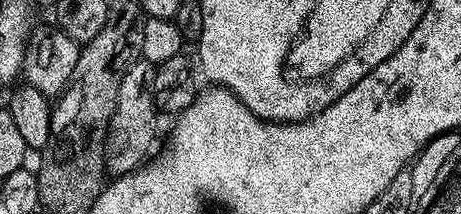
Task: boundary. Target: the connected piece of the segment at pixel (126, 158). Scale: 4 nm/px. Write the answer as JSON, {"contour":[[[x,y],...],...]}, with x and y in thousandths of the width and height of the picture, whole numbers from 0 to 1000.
{"contour":[[[302,266],[269,332],[267,374],[260,379],[258,449],[236,575],[223,738],[230,804],[247,832],[275,818],[308,776],[330,710],[345,561],[332,435],[338,332],[338,299]]]}

